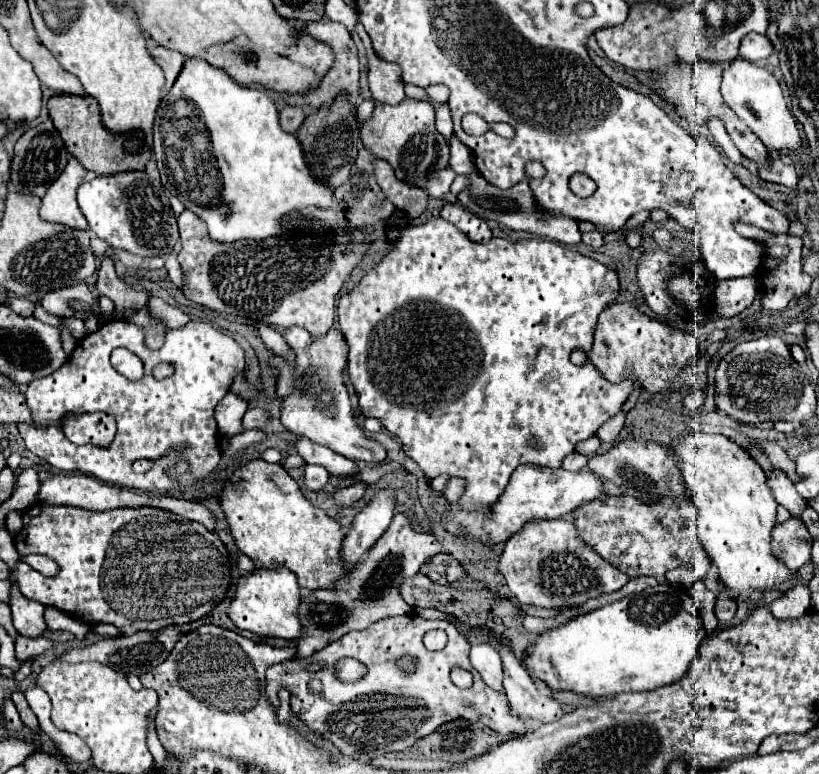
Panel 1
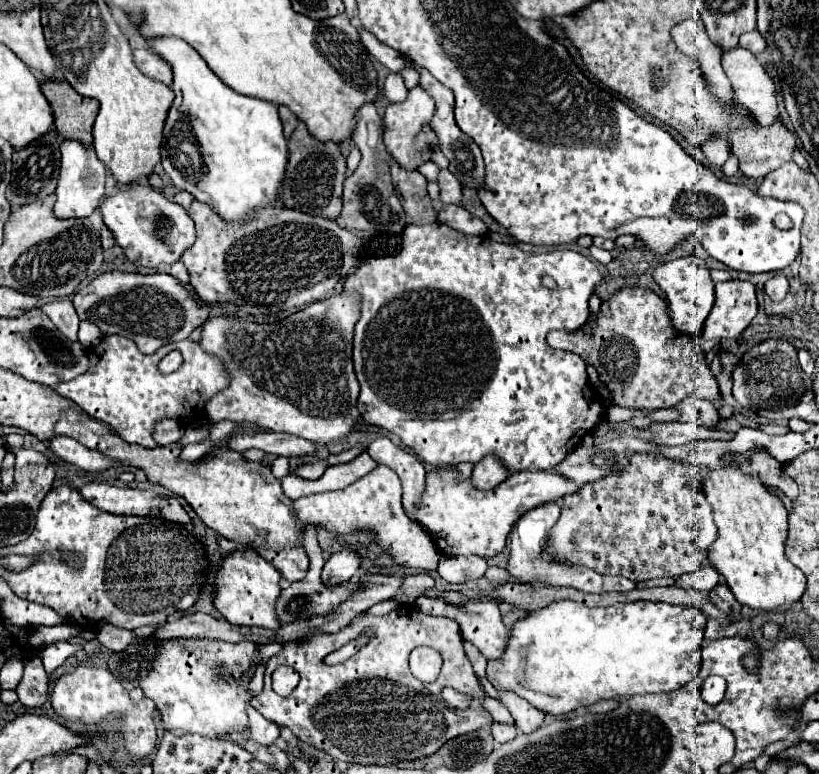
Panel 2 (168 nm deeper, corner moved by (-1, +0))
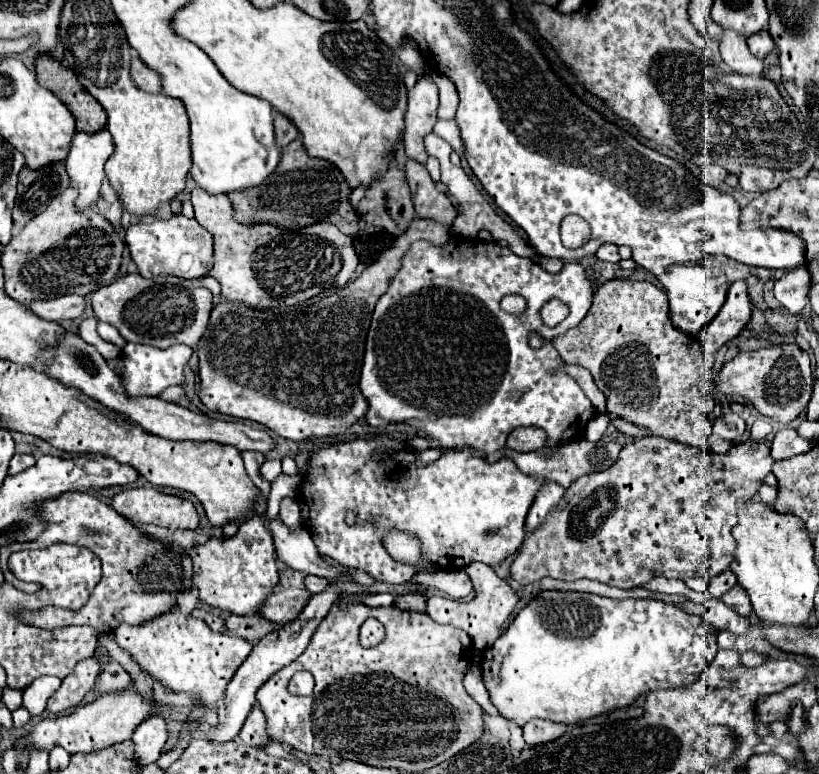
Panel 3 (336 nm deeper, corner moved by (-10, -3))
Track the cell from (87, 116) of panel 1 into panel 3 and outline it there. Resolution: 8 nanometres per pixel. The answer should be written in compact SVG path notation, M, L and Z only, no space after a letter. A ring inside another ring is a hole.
M40 56L36 60L36 78L68 106L76 118L76 132L94 134L106 126L106 110L82 88L70 68L64 68L50 56Z

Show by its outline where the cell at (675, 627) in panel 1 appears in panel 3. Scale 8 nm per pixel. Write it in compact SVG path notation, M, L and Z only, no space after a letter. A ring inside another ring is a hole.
M550 590L550 592L540 592L526 608L522 608L518 612L518 616L512 620L512 624L502 632L502 636L482 652L482 678L484 684L490 692L490 700L492 704L498 708L498 712L508 718L514 720L518 726L524 726L530 718L544 718L544 720L552 720L552 722L560 722L560 724L576 724L582 720L588 720L592 716L598 714L606 714L612 712L616 708L624 708L630 706L638 696L654 692L654 690L668 690L668 688L684 688L688 684L694 684L698 680L698 676L712 664L714 656L718 652L718 644L716 644L716 632L712 628L704 626L704 620L700 616L692 616L686 614L684 610L672 606L672 604L664 604L658 600L612 600L612 598L602 598L596 594L582 594L582 592L558 592L558 590Z

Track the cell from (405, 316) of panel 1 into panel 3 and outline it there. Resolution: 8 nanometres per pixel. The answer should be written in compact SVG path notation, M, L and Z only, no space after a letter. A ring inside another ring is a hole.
M454 236L450 238L444 246L434 246L428 244L428 240L418 240L410 246L410 250L404 254L402 258L402 266L396 272L396 276L390 280L388 292L378 300L374 316L372 316L372 324L368 330L368 338L366 338L366 354L364 354L364 366L362 366L362 376L360 376L360 390L368 400L368 412L366 412L366 420L370 426L374 428L384 428L388 424L396 424L396 422L406 422L414 428L420 428L426 432L426 436L430 440L438 442L440 450L464 450L470 448L478 454L490 454L490 452L498 452L500 448L506 446L506 438L508 434L518 428L518 426L542 426L542 430L546 432L546 448L554 450L558 446L562 446L568 438L582 438L584 434L584 426L586 422L592 420L594 416L594 406L588 400L588 396L582 392L582 388L578 386L578 382L574 378L570 378L566 372L560 372L558 368L564 366L564 360L558 356L556 348L552 346L552 338L556 338L558 334L566 332L568 328L576 326L588 312L592 306L592 286L584 274L584 268L578 262L566 262L562 272L552 276L548 272L544 272L536 262L532 262L530 258L520 258L516 254L510 252L510 248L500 246L496 242L484 242L484 240L468 240L468 238L460 238ZM506 294L520 294L526 300L526 310L524 314L506 314L504 310L500 310L500 298ZM558 298L560 302L566 302L570 308L570 314L566 320L562 320L556 328L548 328L540 322L540 308ZM530 334L540 334L544 344L540 348L532 348L530 346Z

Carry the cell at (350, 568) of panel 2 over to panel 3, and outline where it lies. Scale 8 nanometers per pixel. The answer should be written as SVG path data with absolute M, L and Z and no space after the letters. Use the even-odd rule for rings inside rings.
M328 586L324 592L314 594L310 598L310 602L306 604L306 608L302 610L302 614L298 616L298 620L294 620L292 624L288 624L286 628L280 628L278 632L272 632L270 636L264 636L258 644L254 644L252 654L244 660L244 664L238 668L238 672L234 674L234 678L230 680L228 688L226 688L226 696L224 696L224 704L218 710L218 726L210 728L208 738L214 742L228 742L234 740L244 724L244 720L248 718L250 710L256 706L256 690L270 678L274 676L278 670L282 670L284 666L288 666L292 660L296 660L304 648L308 646L314 630L318 628L318 624L322 622L322 618L328 614L328 610L332 608L332 604L340 598L340 588L336 586Z

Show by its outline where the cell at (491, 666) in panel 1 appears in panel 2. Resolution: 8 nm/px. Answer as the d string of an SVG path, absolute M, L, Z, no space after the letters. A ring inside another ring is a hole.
M501 691L501 701L509 709L509 713L513 715L515 725L521 733L533 733L539 725L543 725L545 717L547 717L545 713L541 713L539 709L533 709L525 699L517 697L515 693Z

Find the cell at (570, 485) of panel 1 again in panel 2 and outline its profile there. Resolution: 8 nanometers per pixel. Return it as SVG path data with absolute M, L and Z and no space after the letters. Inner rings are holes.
M437 467L427 473L425 491L415 503L413 521L417 521L431 535L441 555L495 557L505 549L507 535L523 513L537 505L559 501L577 489L579 485L555 471L521 471L509 475L491 491L479 491L473 487L471 479L459 479L457 467L443 467L443 471Z

